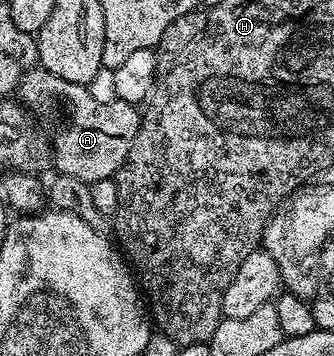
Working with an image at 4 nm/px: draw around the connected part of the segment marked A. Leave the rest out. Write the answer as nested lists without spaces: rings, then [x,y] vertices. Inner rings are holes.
[[[41,67],[32,68],[23,75],[16,90],[16,97],[22,108],[45,126],[44,133],[52,150],[52,165],[55,165],[58,173],[72,175],[72,179],[89,183],[114,177],[122,168],[138,134],[140,113],[135,106],[119,100],[100,103],[92,97],[87,86],[68,83],[68,79],[60,79],[60,75],[52,75],[52,71]]]

